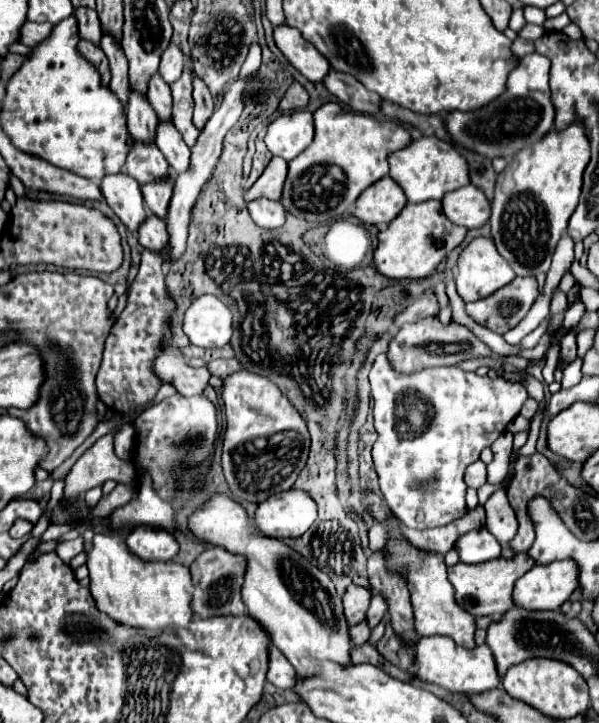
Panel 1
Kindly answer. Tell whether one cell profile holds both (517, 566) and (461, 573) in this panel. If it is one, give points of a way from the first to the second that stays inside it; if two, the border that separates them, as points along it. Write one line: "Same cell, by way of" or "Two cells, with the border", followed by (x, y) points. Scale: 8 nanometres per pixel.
Same cell, by way of (488, 576)

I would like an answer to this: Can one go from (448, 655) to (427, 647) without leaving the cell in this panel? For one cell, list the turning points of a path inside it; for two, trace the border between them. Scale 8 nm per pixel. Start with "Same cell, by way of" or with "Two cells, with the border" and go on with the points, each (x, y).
Same cell, by way of (438, 643)

